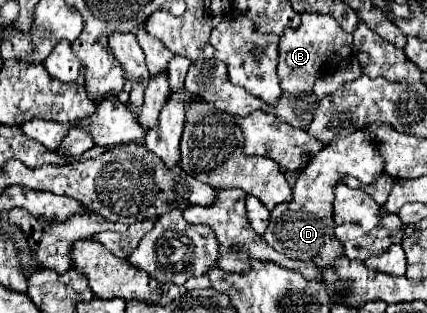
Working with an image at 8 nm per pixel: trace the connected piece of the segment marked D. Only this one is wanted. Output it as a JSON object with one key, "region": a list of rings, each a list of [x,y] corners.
{"region":[[[353,131],[345,137],[335,137],[333,143],[323,147],[315,159],[301,171],[295,187],[293,187],[293,201],[281,203],[271,211],[269,227],[263,239],[279,253],[287,255],[289,259],[299,261],[313,261],[325,273],[329,285],[343,289],[341,281],[333,275],[331,267],[333,261],[341,257],[341,245],[333,235],[333,187],[345,175],[353,175],[363,185],[375,183],[385,169],[385,159],[379,153],[379,141],[375,141],[367,131]]]}

